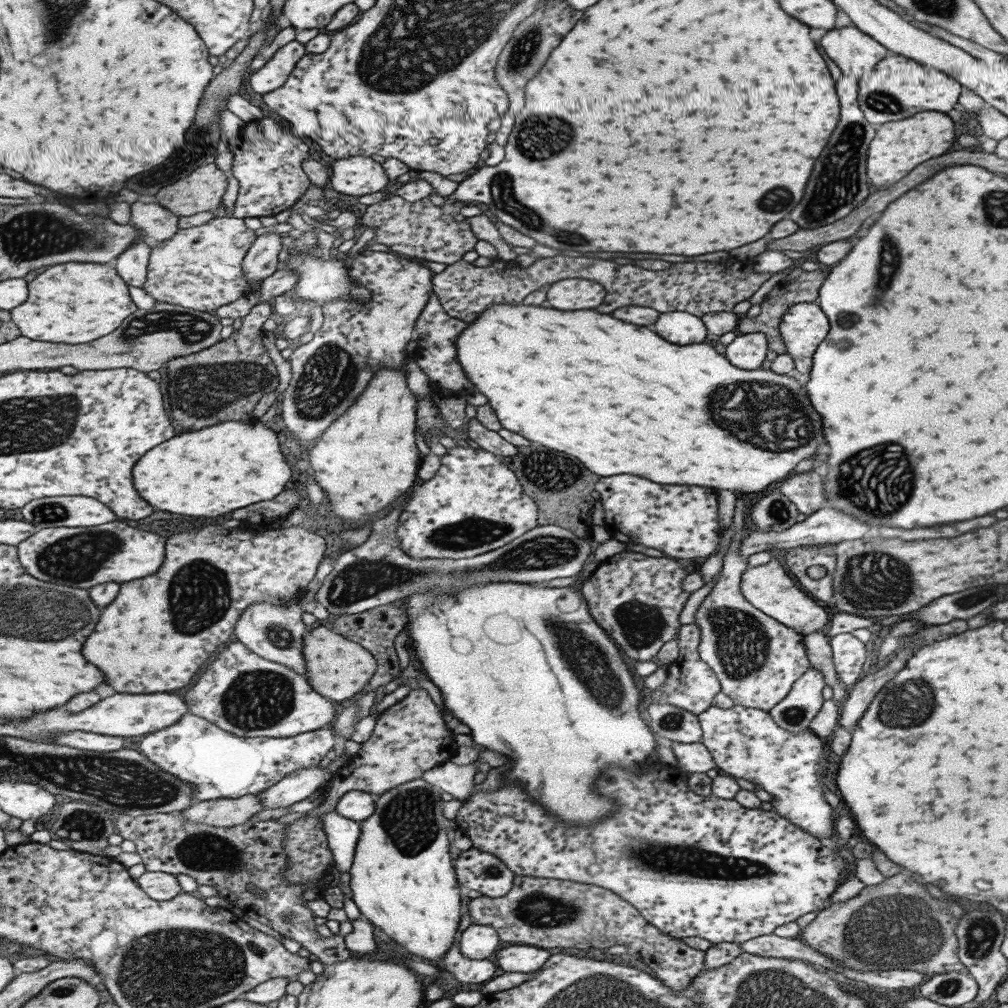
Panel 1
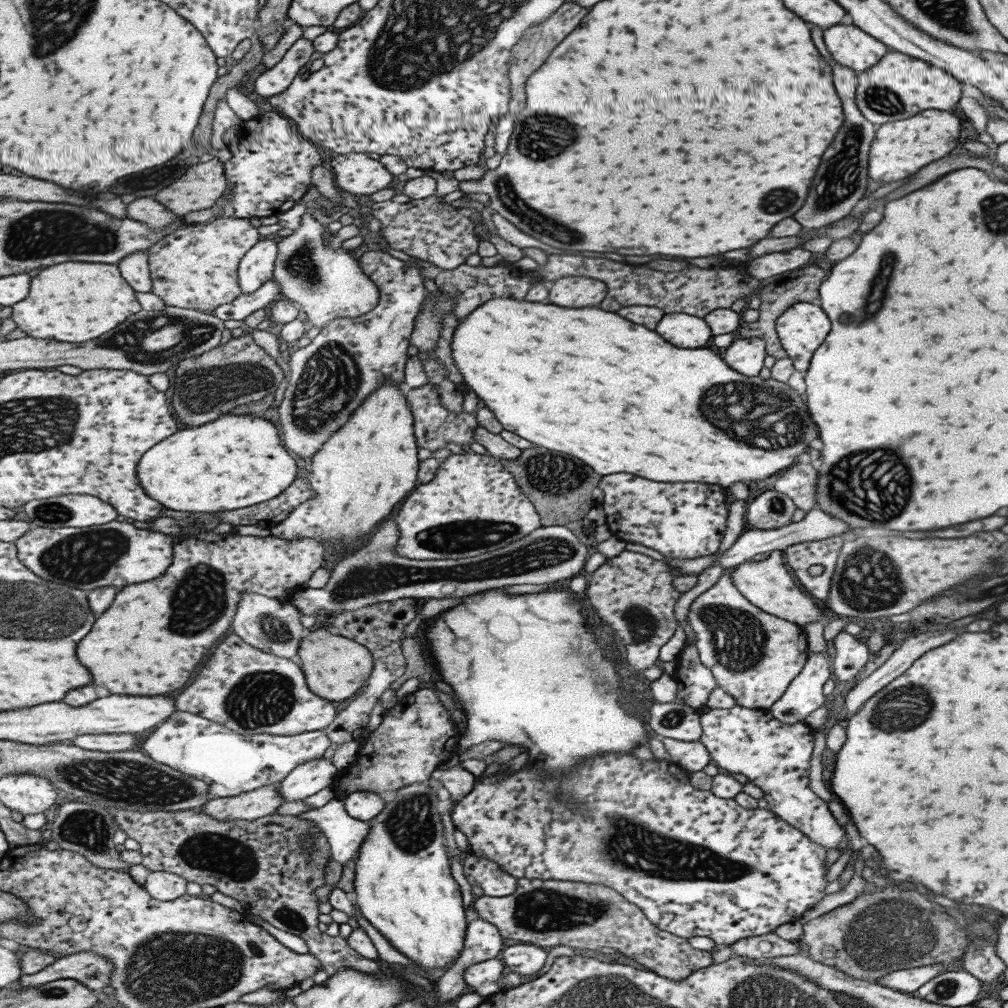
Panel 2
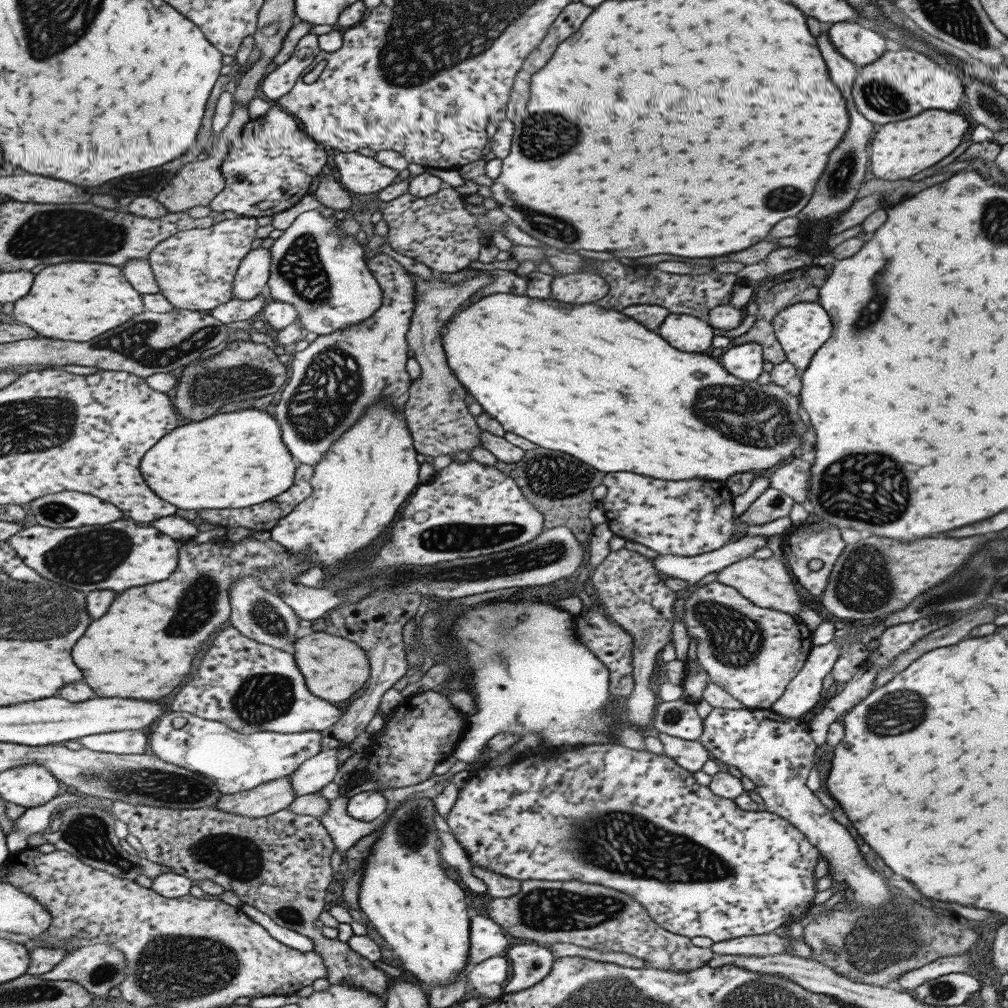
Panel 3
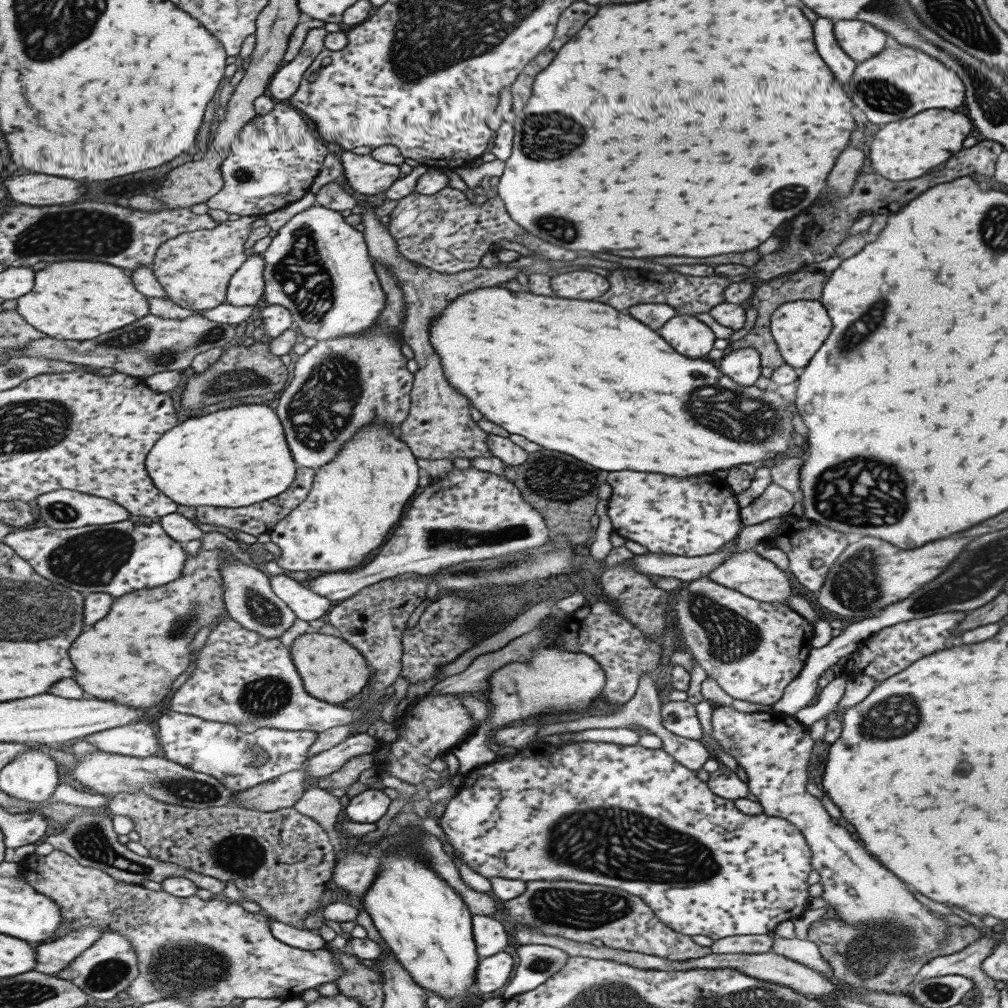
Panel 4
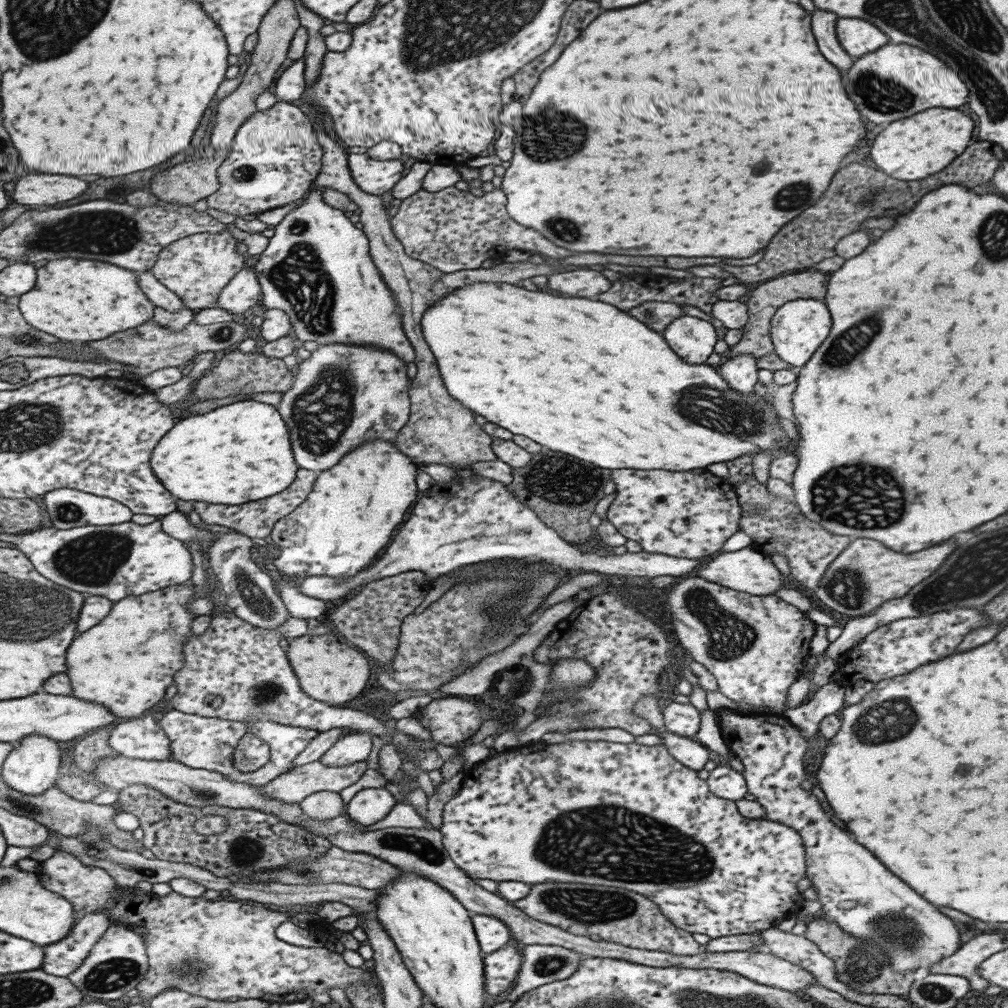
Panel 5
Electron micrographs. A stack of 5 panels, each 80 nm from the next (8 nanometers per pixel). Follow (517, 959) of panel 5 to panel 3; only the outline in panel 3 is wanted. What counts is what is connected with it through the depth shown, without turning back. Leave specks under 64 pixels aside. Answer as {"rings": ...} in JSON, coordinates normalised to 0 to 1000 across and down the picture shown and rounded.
{"rings":[[[497,947],[485,950],[471,956],[462,968],[469,978],[468,986],[476,990],[491,991],[497,987],[499,972],[503,970],[503,954]]]}

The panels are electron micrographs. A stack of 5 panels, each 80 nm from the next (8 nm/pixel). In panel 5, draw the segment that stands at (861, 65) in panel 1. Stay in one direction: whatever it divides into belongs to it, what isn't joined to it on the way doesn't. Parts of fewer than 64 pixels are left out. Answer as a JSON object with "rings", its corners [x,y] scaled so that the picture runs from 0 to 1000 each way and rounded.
{"rings":[[[831,18],[828,35],[842,56],[857,56],[881,43],[880,36],[863,22],[852,18]]]}

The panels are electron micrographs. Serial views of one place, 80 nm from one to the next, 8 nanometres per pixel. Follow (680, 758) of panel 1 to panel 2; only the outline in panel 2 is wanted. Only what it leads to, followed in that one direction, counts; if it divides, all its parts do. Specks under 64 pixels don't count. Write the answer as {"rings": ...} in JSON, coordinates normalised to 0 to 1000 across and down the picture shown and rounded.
{"rings":[[[666,732],[658,733],[658,740],[664,748],[666,757],[684,768],[697,764],[703,758],[703,747],[693,734],[688,736],[673,736]]]}

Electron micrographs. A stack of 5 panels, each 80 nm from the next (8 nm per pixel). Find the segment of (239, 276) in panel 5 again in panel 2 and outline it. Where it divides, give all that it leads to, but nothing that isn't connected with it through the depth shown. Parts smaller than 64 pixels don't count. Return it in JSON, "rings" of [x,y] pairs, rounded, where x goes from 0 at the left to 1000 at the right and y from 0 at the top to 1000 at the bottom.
{"rings":[[[269,235],[258,238],[238,260],[238,283],[243,292],[252,291],[272,276],[277,238]]]}

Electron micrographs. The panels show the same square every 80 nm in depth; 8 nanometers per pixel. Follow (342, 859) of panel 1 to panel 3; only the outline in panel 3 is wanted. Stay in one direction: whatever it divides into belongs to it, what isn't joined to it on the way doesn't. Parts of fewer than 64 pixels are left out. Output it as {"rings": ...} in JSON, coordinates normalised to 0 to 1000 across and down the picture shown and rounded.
{"rings":[[[342,789],[328,795],[326,804],[317,812],[333,836],[333,843],[339,849],[346,841],[350,841],[358,831],[366,829],[375,822],[374,815],[362,815],[350,812],[345,807],[346,791]]]}

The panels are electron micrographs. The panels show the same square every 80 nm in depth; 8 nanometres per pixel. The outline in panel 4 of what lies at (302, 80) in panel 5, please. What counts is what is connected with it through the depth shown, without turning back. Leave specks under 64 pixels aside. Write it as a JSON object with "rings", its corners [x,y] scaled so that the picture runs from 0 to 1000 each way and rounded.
{"rings":[[[320,26],[311,29],[299,52],[284,64],[280,65],[271,75],[266,85],[266,93],[273,100],[285,101],[297,87],[305,68],[311,61],[322,50],[324,30]]]}

